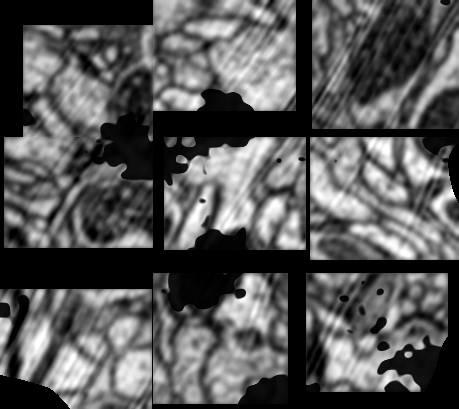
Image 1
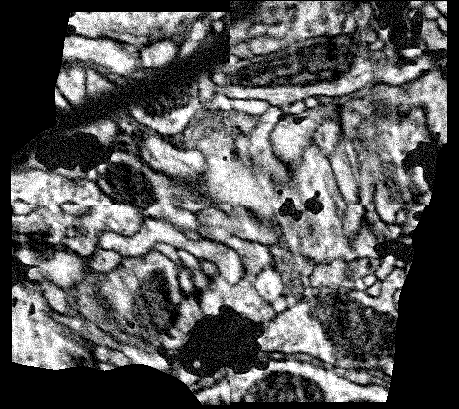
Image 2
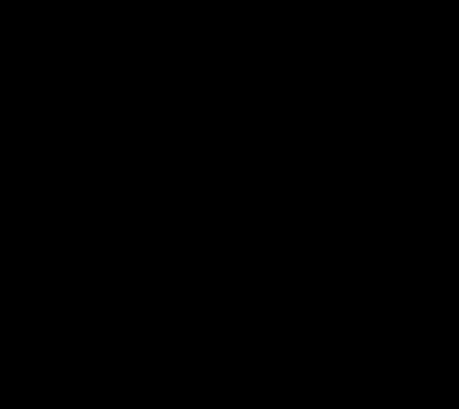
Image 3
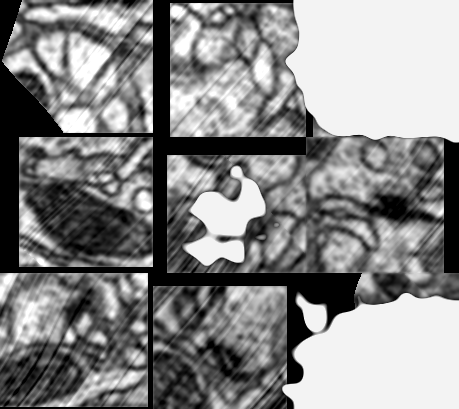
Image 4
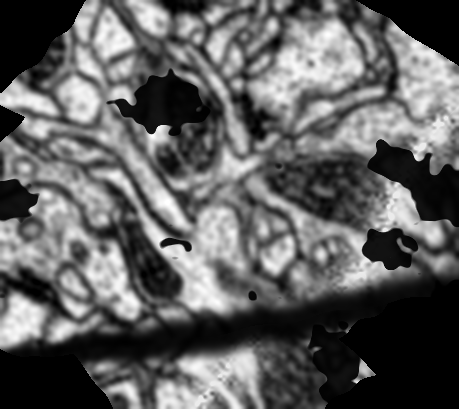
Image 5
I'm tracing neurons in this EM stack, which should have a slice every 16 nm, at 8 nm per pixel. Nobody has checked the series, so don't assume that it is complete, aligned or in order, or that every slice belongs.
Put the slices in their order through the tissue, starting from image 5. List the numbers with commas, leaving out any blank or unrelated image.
5, 1, 4, 2

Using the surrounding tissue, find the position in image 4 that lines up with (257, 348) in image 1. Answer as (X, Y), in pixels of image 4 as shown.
(418, 161)

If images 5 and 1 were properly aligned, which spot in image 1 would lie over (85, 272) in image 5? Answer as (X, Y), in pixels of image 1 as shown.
(262, 329)

